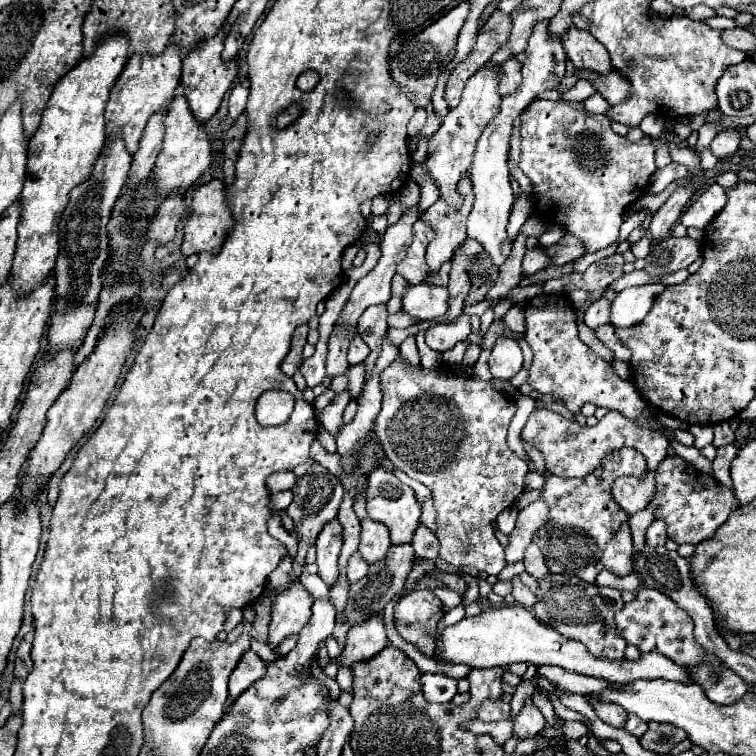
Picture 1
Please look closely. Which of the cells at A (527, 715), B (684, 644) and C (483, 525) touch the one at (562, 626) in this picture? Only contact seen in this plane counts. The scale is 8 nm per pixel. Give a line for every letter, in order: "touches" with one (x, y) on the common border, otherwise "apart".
A: apart
B: touches (614, 624)
C: apart

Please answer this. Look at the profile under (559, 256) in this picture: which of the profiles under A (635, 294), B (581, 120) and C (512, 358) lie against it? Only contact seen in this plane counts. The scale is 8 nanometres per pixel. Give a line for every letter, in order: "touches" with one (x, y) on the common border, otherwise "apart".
A: apart
B: touches (580, 238)
C: apart

